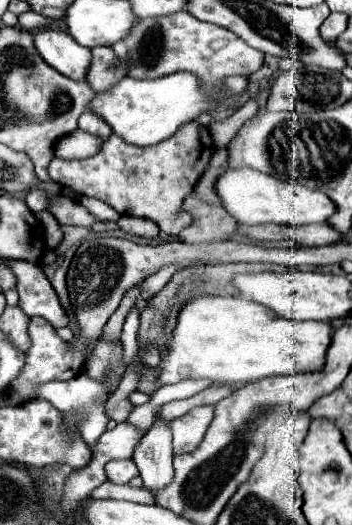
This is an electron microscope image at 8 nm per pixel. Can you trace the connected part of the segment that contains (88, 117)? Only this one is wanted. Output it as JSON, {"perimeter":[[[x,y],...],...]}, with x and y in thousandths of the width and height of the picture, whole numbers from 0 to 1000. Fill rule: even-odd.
{"perimeter":[[[241,210],[224,221],[224,244],[241,248],[241,251],[259,251],[259,255],[276,255],[287,263],[304,263],[315,255],[315,240],[259,210]]]}

